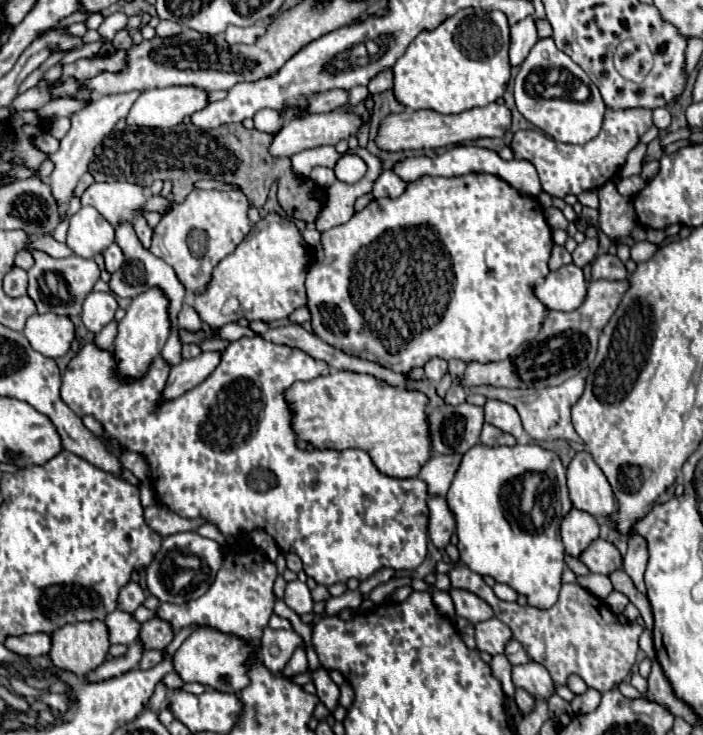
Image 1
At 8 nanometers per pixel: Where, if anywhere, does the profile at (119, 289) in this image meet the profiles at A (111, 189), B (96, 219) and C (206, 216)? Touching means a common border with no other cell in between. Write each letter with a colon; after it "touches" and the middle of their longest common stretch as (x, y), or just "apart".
A: touches (123, 220)
B: touches (114, 234)
C: touches (172, 269)

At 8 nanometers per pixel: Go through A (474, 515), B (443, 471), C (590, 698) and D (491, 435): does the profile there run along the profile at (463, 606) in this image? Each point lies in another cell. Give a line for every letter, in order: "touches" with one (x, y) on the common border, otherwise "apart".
A: apart
B: apart
C: apart
D: apart

